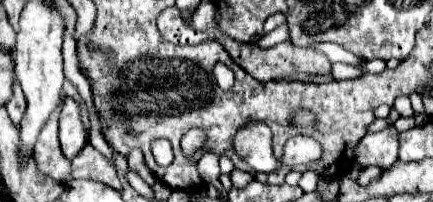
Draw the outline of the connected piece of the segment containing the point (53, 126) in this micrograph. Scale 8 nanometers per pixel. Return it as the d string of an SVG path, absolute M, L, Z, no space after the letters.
M59 102L55 112L49 116L49 122L45 122L43 130L39 132L35 148L33 148L33 158L37 162L37 168L43 174L67 184L71 180L71 160L63 154L59 146L59 138L57 138L61 104L63 102Z

